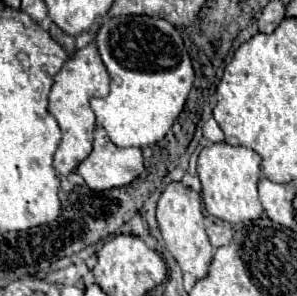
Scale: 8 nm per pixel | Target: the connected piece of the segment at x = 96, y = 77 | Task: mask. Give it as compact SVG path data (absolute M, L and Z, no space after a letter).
M91 42L87 48L77 50L61 68L61 72L55 76L55 84L49 94L49 112L59 122L59 128L63 132L61 144L55 152L55 170L61 176L69 176L75 172L75 168L91 154L93 144L93 130L95 130L95 112L89 106L89 100L97 94L109 92L109 74L95 50L95 42Z

